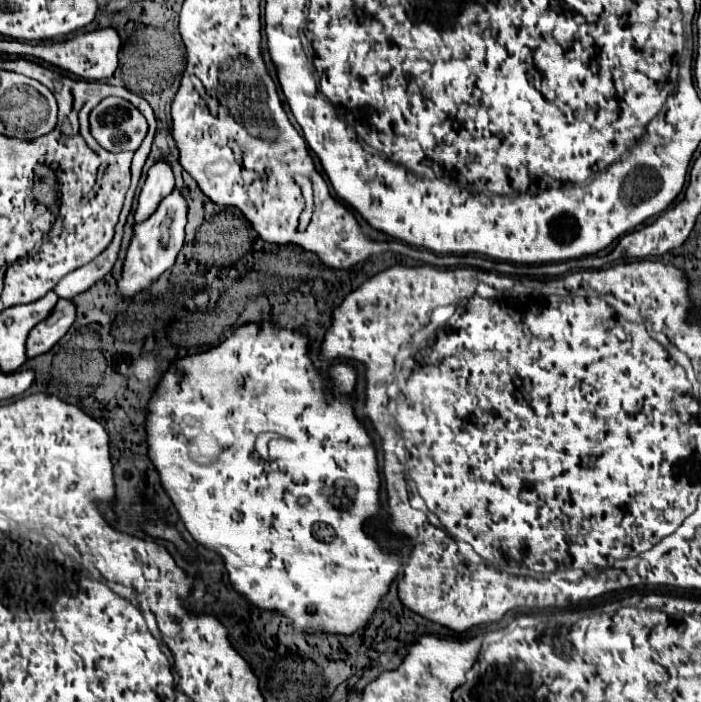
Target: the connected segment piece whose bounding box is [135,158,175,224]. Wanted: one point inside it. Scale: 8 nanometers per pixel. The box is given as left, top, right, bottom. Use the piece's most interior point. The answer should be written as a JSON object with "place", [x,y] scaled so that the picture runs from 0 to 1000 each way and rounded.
{"place":[228,256]}

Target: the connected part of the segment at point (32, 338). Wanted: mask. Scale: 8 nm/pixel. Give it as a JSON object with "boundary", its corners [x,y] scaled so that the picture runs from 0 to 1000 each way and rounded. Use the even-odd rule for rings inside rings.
{"boundary":[[[87,425],[78,436],[78,442],[64,453],[64,459],[56,459],[47,467],[47,476],[41,476],[41,510],[56,507],[67,499],[73,499],[101,467],[110,450],[110,436],[101,427]]]}

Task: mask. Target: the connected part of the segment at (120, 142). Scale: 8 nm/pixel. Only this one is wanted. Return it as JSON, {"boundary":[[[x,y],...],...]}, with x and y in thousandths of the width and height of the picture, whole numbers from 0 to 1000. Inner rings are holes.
{"boundary":[[[155,137],[130,160],[130,191],[155,217],[193,217],[210,191],[207,165],[178,140]]]}

